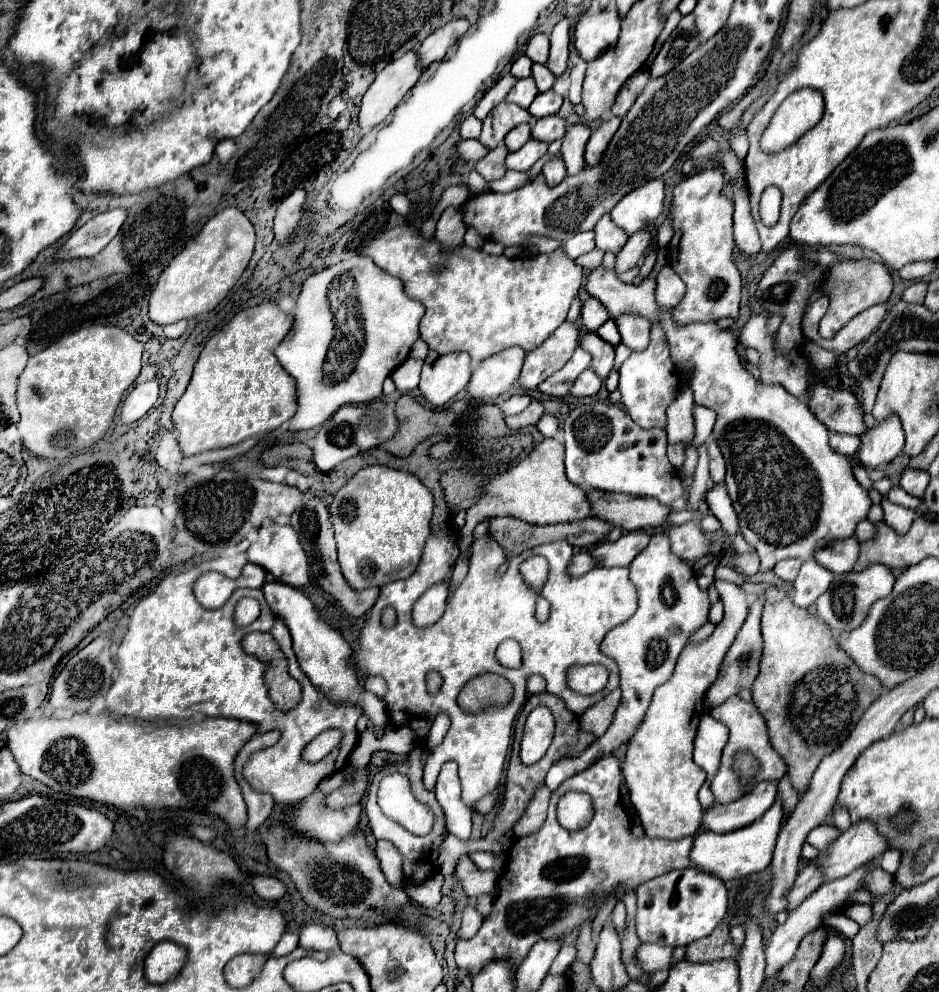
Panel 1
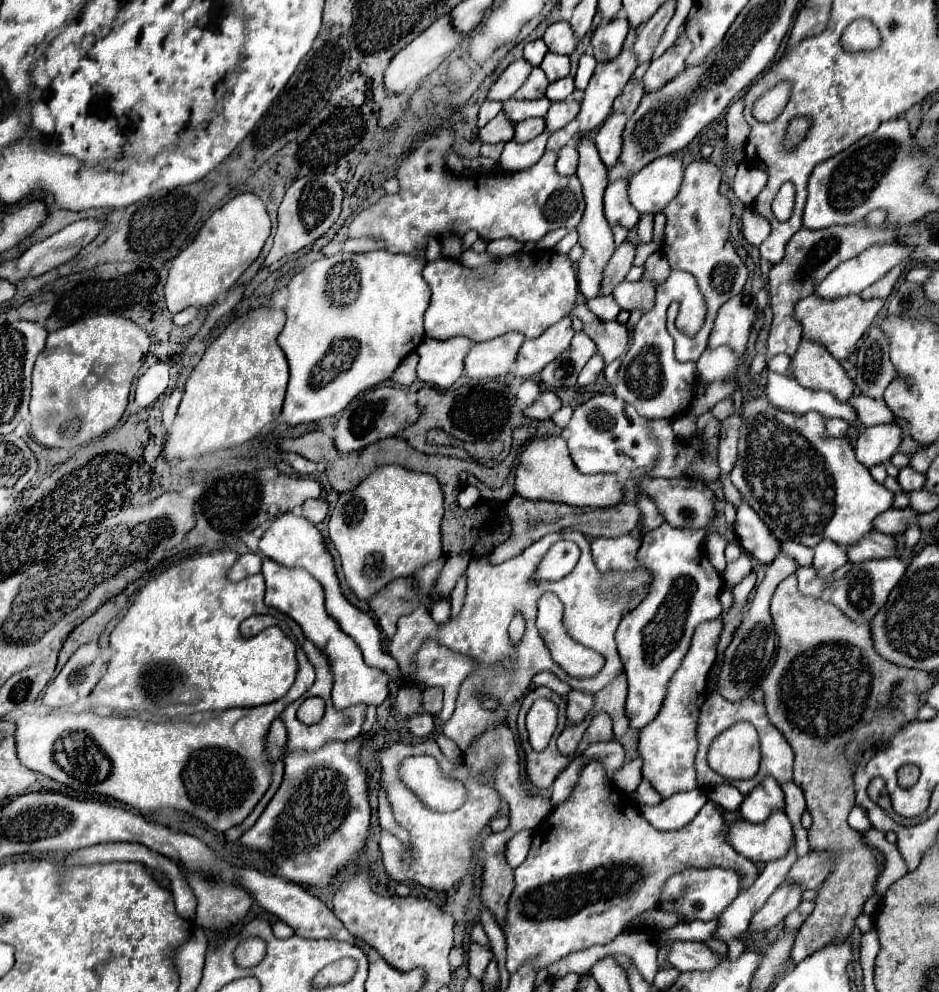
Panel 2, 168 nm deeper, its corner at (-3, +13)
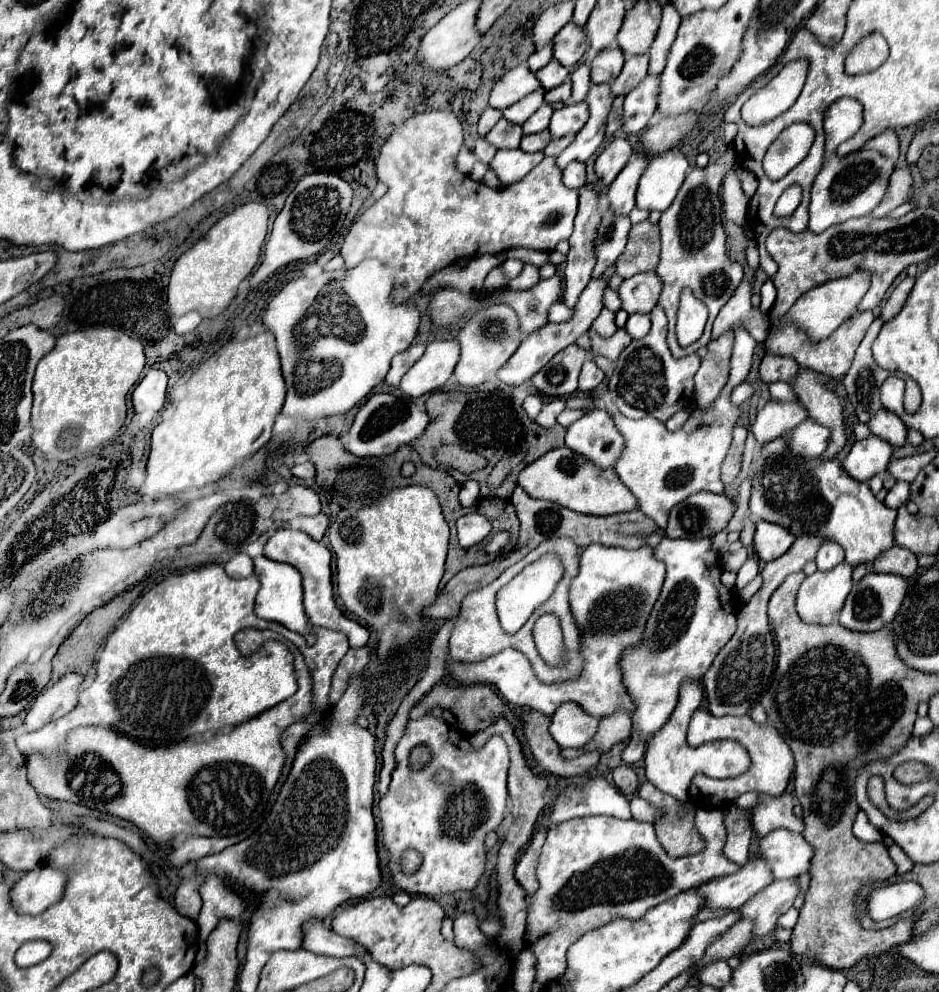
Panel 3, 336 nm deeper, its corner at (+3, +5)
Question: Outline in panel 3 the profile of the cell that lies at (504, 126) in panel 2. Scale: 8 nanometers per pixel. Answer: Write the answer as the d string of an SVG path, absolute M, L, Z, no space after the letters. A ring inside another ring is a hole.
M500 119L496 127L486 135L486 139L496 147L496 149L518 149L520 139L522 139L522 127L508 123L506 119Z

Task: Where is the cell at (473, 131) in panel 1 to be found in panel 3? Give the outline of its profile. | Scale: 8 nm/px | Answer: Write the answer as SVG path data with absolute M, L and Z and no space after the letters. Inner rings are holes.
M488 107L484 113L482 113L482 117L480 117L480 121L478 121L478 135L486 135L498 121L500 121L500 117L502 117L502 111L500 109L494 109L494 107Z

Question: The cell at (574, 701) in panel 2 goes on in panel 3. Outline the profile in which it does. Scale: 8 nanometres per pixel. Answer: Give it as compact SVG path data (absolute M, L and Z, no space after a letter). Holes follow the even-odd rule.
M576 703L560 705L550 721L550 735L562 749L584 747L584 739L592 739L596 731L598 719L584 713L584 709Z

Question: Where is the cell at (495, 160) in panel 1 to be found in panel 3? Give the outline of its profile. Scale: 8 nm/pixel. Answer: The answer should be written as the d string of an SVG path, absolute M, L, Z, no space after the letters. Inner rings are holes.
M480 137L478 141L476 141L476 147L474 147L474 153L476 153L476 157L482 161L482 163L490 163L492 161L492 157L496 155L496 147L494 145L490 145L484 137Z

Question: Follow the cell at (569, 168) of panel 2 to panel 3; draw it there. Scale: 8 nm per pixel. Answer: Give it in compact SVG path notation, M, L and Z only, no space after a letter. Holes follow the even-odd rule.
M570 163L562 173L562 181L570 189L584 187L584 183L586 183L586 165L584 163Z

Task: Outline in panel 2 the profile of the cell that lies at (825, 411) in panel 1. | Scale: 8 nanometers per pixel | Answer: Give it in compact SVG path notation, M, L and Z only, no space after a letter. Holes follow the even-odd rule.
M852 395L846 401L850 407L854 407L858 423L864 427L872 427L872 425L880 425L880 423L892 423L894 415L892 411L886 407L886 403L882 399L870 399L866 395Z

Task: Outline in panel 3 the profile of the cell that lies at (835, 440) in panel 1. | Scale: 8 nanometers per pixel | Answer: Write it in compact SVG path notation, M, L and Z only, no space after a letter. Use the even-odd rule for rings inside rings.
M804 419L804 423L786 431L782 437L786 439L786 445L792 451L792 455L804 457L804 459L816 459L828 447L830 431L828 427L812 419Z

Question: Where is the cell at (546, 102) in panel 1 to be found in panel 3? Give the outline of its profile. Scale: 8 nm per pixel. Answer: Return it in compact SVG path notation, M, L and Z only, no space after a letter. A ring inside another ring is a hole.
M566 79L560 87L546 91L544 99L546 103L570 103L570 89L572 89L572 83L570 79Z

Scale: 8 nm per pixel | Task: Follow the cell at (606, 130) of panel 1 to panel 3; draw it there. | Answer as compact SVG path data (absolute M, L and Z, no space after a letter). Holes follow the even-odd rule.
M612 139L596 159L596 175L602 185L610 185L632 157L632 147L626 139Z

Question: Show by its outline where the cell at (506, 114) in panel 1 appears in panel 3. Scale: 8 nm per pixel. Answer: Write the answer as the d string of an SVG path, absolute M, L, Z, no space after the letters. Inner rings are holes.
M544 103L544 107L540 107L540 111L536 111L536 115L532 115L524 125L524 135L532 135L532 133L540 133L544 129L548 129L548 123L550 123L550 117L552 117L552 107L548 103Z

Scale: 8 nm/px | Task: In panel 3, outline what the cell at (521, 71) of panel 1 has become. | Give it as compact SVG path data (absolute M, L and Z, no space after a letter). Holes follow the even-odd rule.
M552 43L544 45L544 47L538 47L530 57L528 57L528 67L532 71L538 71L542 69L544 65L548 65L552 61Z

